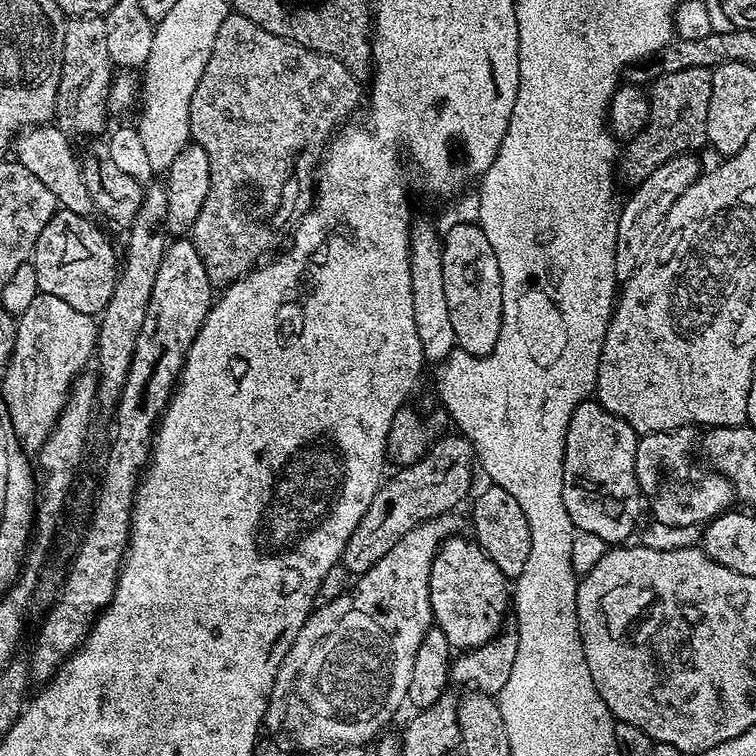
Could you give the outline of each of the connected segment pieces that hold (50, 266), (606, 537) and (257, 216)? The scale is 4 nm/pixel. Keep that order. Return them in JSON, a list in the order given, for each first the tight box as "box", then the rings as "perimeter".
[{"box":[31,210,118,318],"perimeter":[[[58,210],[50,222],[46,222],[42,234],[38,234],[31,262],[37,271],[40,292],[54,294],[54,298],[62,298],[62,302],[74,306],[74,310],[82,310],[82,314],[96,318],[114,294],[118,264],[116,268],[116,252],[111,242],[94,223],[78,214]]]},{"box":[562,399,642,546],"perimeter":[[[595,399],[581,402],[566,426],[564,443],[564,485],[562,502],[570,514],[573,529],[596,534],[608,546],[616,546],[632,531],[642,512],[642,497],[634,458],[638,434],[622,418],[610,414]]]},{"box":[190,11,362,282],"perimeter":[[[233,11],[222,22],[222,26],[218,26],[218,34],[214,34],[212,53],[206,62],[206,70],[202,70],[202,78],[194,90],[194,98],[190,98],[190,137],[195,144],[202,146],[202,150],[206,150],[206,158],[210,158],[210,190],[206,194],[206,202],[202,202],[202,214],[198,214],[198,222],[194,222],[190,239],[206,266],[206,274],[213,282],[241,279],[253,265],[265,259],[263,256],[267,252],[274,251],[283,242],[284,235],[286,240],[289,235],[287,224],[291,222],[292,215],[293,220],[297,215],[296,203],[300,200],[300,180],[296,177],[296,163],[299,162],[303,152],[312,152],[320,147],[323,149],[333,139],[332,131],[359,106],[360,88],[362,88],[361,81],[355,80],[350,70],[342,66],[342,62],[296,44],[285,36],[270,34],[270,30],[262,30],[262,26],[258,26],[238,12]]]}]

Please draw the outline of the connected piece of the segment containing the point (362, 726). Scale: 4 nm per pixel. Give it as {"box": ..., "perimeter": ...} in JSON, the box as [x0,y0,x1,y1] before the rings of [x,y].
{"box":[266,514,457,753],"perimeter":[[[445,514],[436,516],[433,520],[426,520],[423,524],[418,525],[414,530],[407,532],[392,547],[388,553],[382,558],[378,558],[378,562],[374,562],[374,566],[370,566],[370,570],[408,570],[408,576],[416,576],[420,580],[420,584],[427,586],[424,592],[414,592],[414,596],[408,596],[408,604],[335,604],[333,600],[321,603],[319,607],[313,611],[312,615],[302,626],[302,630],[292,639],[290,650],[286,654],[286,658],[280,663],[280,669],[276,675],[274,682],[274,690],[268,699],[268,715],[266,717],[266,728],[269,733],[275,734],[277,737],[285,738],[288,736],[287,743],[289,745],[297,744],[304,752],[319,753],[321,748],[334,748],[337,746],[364,746],[369,742],[375,741],[377,737],[385,731],[384,728],[392,720],[392,715],[399,710],[400,707],[405,707],[408,699],[408,687],[410,686],[410,669],[414,667],[414,654],[418,654],[418,646],[422,646],[422,638],[428,633],[429,628],[433,627],[434,621],[432,618],[432,603],[430,602],[430,570],[432,563],[436,557],[436,552],[439,551],[441,544],[444,543],[450,536],[457,531],[455,515]]]}

